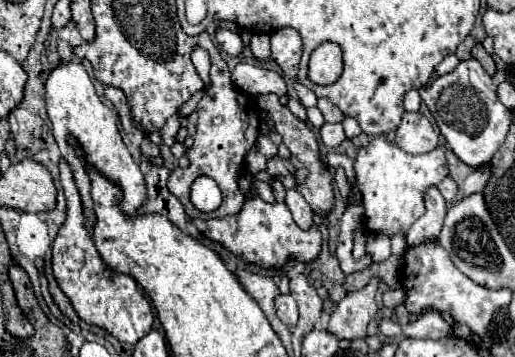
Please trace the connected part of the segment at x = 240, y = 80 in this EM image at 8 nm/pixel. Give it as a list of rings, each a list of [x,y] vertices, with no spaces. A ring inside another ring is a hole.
[[[247,62],[235,66],[235,70],[231,72],[231,80],[235,86],[239,86],[241,90],[245,90],[253,96],[269,94],[269,92],[273,92],[277,96],[287,94],[287,86],[277,72],[263,70],[259,66],[253,66]]]

